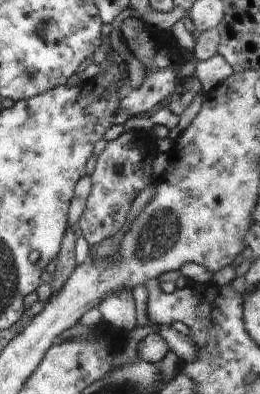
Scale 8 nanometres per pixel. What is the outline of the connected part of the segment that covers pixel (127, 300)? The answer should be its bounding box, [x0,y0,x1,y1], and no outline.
[97,289,136,331]

